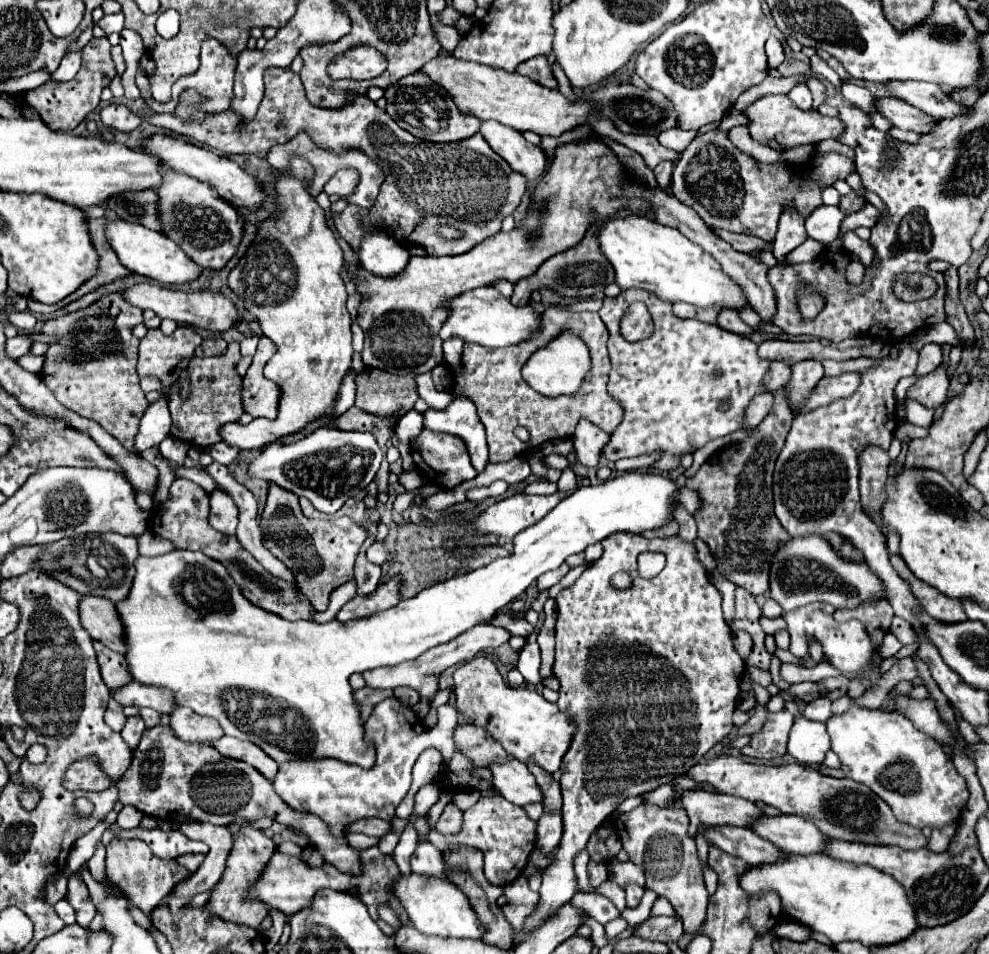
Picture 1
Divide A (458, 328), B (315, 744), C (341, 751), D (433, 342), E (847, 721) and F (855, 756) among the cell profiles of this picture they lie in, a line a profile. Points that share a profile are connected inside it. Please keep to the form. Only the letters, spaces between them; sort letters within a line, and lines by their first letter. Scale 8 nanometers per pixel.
A
B C
D
E F

